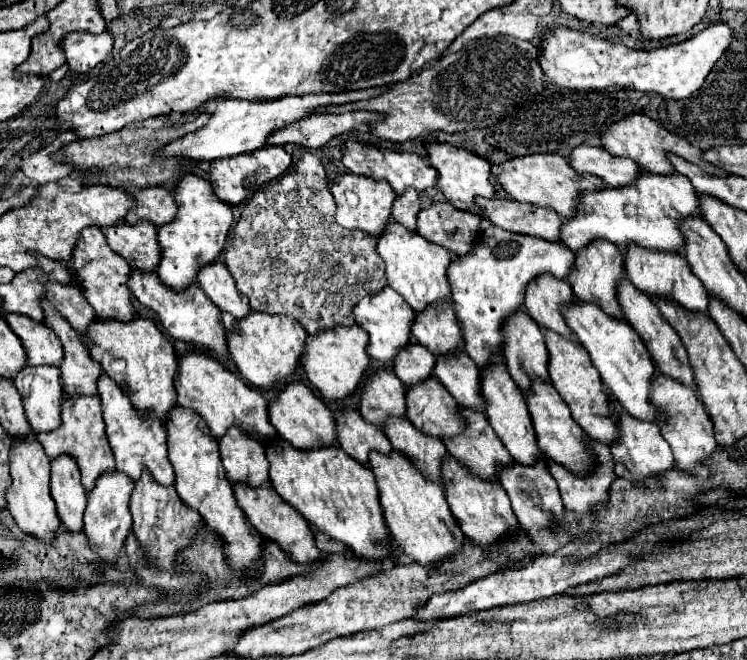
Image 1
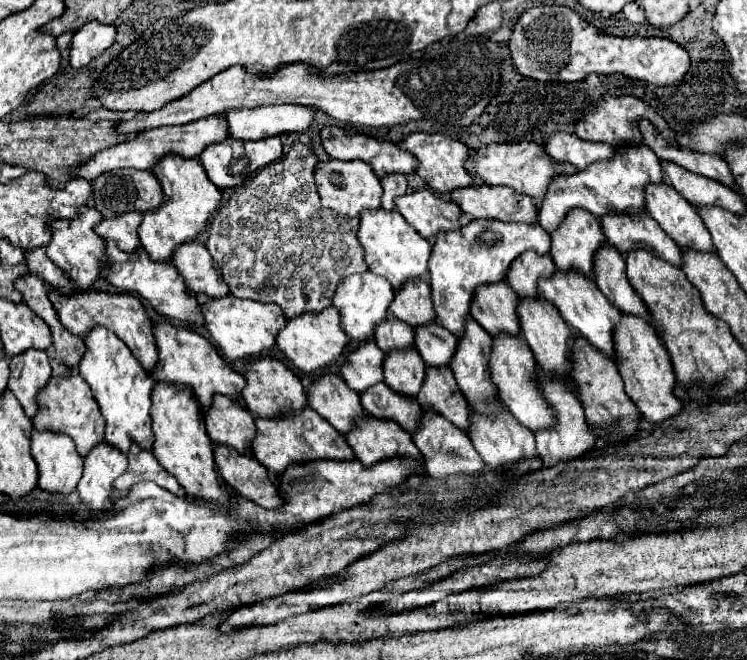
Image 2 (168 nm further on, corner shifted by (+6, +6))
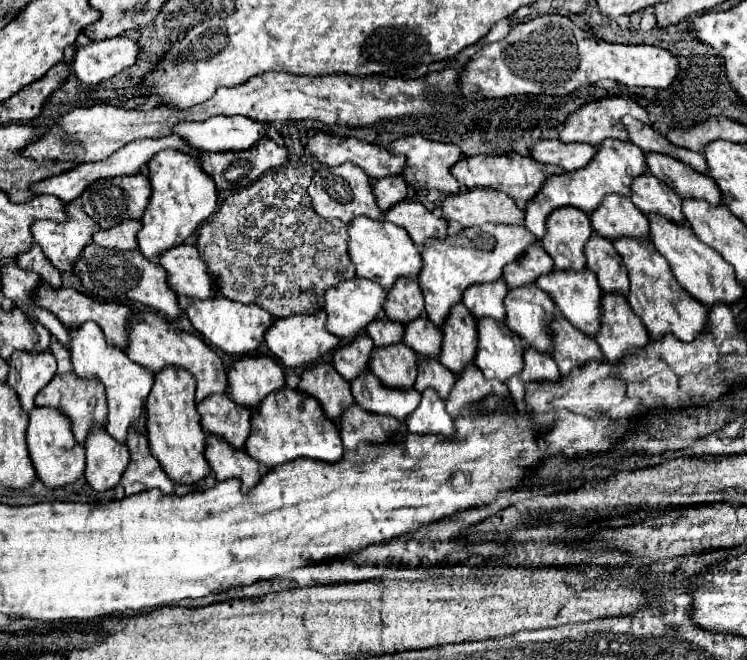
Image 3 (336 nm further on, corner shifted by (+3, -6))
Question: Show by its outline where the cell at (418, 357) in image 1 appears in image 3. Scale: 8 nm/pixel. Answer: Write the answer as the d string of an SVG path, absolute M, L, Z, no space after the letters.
M374 320L370 326L366 326L366 334L374 340L376 348L400 344L404 336L404 326L392 320Z

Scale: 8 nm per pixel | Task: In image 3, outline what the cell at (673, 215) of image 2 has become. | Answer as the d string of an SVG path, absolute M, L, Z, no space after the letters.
M646 174L632 184L632 202L646 214L660 214L674 224L684 224L682 200L658 178Z

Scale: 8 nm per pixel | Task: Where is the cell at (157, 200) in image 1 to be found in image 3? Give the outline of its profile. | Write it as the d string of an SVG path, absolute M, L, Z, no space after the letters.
M136 174L136 176L116 176L116 178L96 180L86 188L86 192L82 192L80 200L82 200L84 212L92 220L96 220L102 230L108 230L120 224L122 220L140 220L142 212L150 202L150 196L152 196L150 180L144 174Z

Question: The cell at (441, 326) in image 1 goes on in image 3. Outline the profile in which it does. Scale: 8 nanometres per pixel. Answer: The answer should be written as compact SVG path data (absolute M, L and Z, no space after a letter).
M398 280L394 288L388 290L386 298L386 316L394 322L408 324L416 320L424 312L424 296L416 280Z

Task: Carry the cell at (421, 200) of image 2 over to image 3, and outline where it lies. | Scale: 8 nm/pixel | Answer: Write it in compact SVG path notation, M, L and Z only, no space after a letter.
M402 202L384 214L386 220L406 228L416 246L422 246L428 238L446 238L448 220L434 216L422 202Z

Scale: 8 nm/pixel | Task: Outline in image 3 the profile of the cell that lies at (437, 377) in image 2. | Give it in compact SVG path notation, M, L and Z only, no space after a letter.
M420 358L418 362L418 380L414 384L414 388L418 392L424 392L426 388L436 390L436 394L442 400L448 400L452 386L456 384L456 376L454 372L450 372L448 368L442 368L442 364L438 360L430 360L430 358Z

